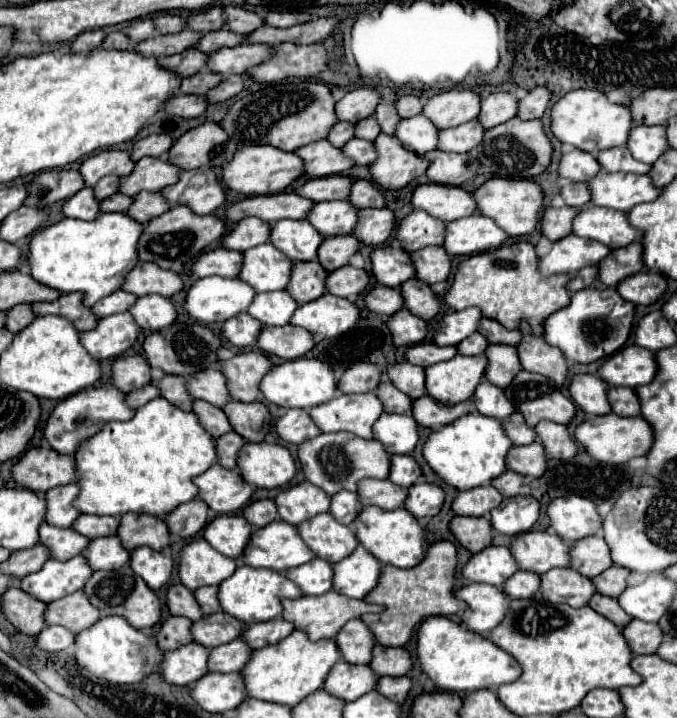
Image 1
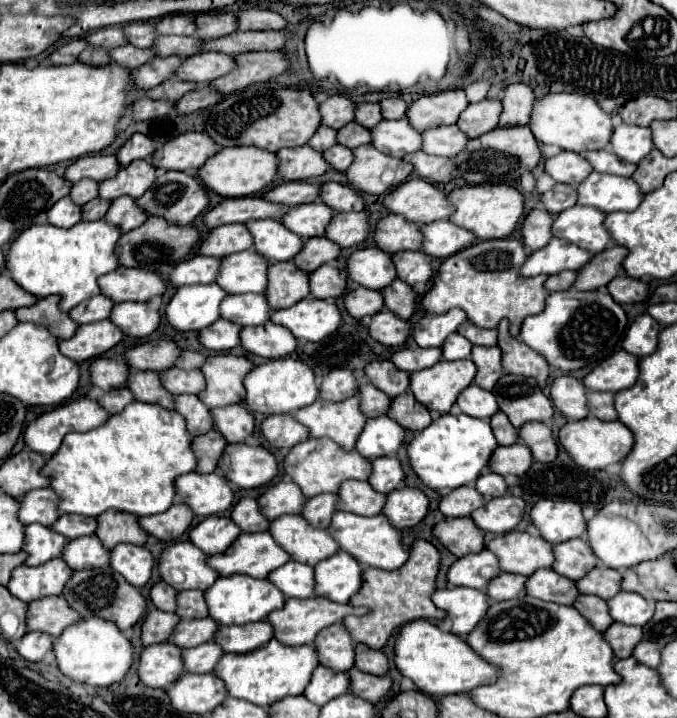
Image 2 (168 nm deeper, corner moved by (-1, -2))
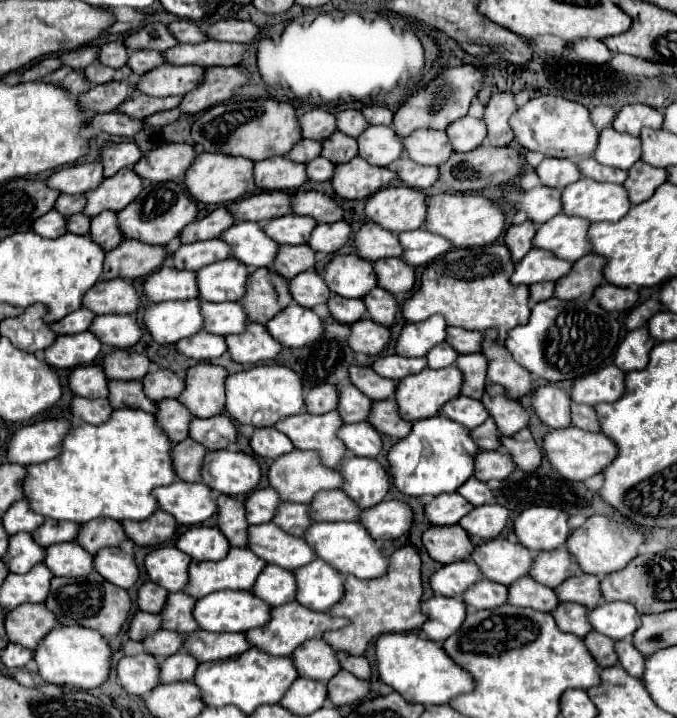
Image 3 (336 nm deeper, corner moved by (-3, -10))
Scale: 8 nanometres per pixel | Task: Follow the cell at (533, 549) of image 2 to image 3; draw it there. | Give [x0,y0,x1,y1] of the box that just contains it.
[467,538,533,586]

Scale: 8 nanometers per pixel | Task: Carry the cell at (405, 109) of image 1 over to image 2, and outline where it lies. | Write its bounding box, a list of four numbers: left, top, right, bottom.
[379,96,409,120]

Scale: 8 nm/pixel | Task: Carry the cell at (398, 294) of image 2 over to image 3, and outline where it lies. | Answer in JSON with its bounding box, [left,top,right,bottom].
[361,288,397,326]

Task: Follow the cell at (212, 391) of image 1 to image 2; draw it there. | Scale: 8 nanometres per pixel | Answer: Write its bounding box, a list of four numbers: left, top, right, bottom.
[161,368,205,394]

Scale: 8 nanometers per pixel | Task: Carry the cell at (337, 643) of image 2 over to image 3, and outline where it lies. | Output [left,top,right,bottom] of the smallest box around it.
[291,638,341,682]

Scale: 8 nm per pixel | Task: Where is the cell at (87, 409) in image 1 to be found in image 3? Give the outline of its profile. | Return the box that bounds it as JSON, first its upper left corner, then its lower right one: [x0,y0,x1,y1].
[5,420,71,466]

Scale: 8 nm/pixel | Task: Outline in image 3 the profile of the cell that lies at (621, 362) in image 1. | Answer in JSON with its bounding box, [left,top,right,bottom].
[571,366,625,404]

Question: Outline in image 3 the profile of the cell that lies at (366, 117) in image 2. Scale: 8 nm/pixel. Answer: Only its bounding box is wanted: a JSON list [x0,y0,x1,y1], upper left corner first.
[335,110,367,138]

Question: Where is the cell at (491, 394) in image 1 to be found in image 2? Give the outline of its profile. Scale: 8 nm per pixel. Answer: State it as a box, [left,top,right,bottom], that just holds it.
[457,384,499,418]

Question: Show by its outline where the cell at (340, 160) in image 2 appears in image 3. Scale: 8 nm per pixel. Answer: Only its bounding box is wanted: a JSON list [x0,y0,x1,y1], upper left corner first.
[305,156,335,182]

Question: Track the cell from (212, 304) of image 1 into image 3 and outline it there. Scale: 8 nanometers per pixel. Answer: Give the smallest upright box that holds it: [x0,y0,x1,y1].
[143,298,203,344]

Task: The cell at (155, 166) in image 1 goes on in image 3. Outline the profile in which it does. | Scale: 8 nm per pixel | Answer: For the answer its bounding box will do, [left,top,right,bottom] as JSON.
[83,168,143,218]

